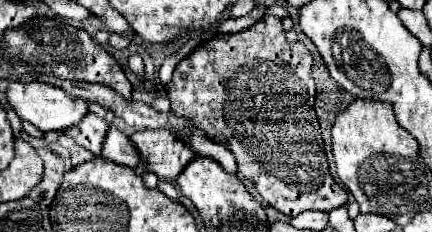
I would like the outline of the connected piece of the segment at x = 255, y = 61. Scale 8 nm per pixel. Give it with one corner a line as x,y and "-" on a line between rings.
264,16
254,26
236,34
216,34
206,44
200,44
174,70
168,84
168,98
176,116
190,118
202,130
210,130
214,138
226,142
226,148
236,156
238,176
254,182
262,198
286,216
296,216
304,210
322,210
344,206
346,190
332,178
324,150
322,128
314,110
316,82
312,76
312,54
302,42
288,42
280,18

